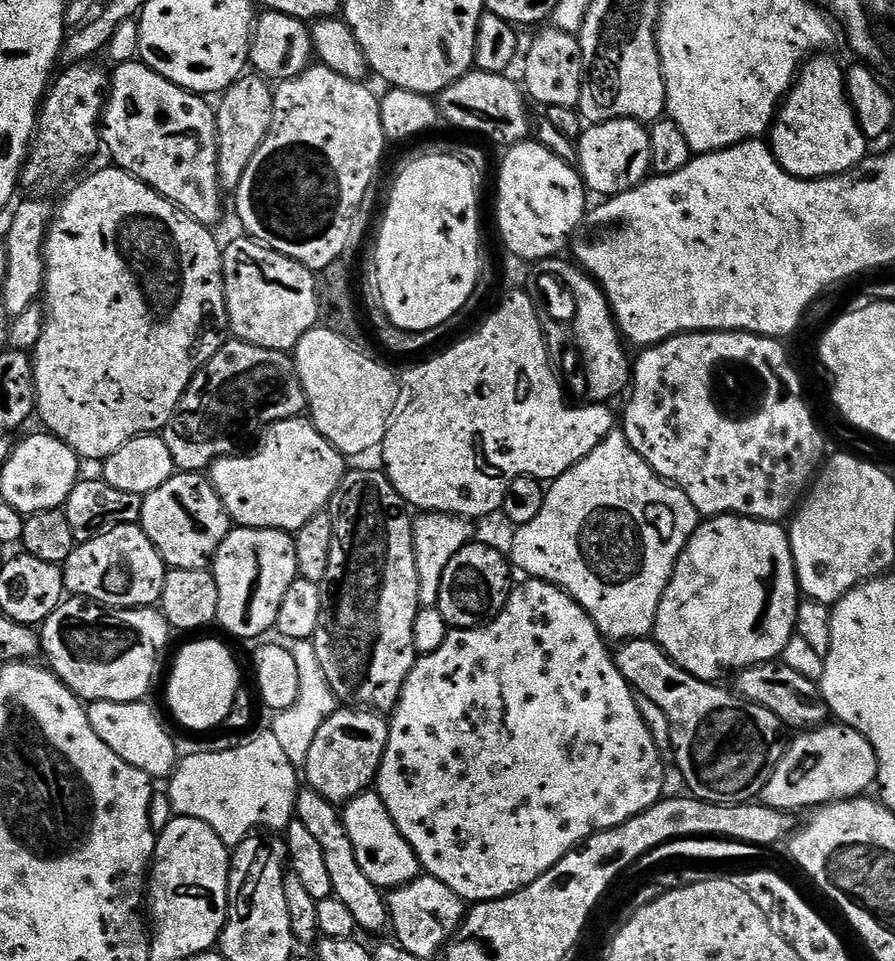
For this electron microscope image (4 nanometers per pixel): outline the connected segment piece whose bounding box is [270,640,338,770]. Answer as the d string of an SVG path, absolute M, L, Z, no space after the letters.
M297 640L291 645L294 663L298 666L298 698L294 698L294 706L275 713L271 718L270 730L274 738L278 738L286 758L296 769L303 769L306 757L310 755L310 745L314 743L314 734L322 727L322 722L330 718L338 707L334 690L330 690L330 682L326 682L326 674L322 674L322 662L318 662L317 645L312 640Z

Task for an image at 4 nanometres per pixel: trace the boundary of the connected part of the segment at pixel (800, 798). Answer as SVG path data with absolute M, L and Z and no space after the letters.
M829 722L821 727L804 730L796 741L787 745L784 757L772 772L762 793L763 803L771 808L795 813L796 808L815 810L838 800L860 798L876 782L878 762L874 746L858 730L847 728L839 722Z

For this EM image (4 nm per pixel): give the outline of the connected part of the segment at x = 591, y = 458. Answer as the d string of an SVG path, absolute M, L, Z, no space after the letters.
M614 430L598 446L594 446L594 450L590 450L590 454L586 454L586 458L582 458L570 470L566 470L566 474L562 474L558 479L547 485L544 501L542 502L542 514L538 514L538 518L533 518L531 522L519 525L513 531L516 533L512 536L510 563L513 569L520 571L521 568L525 572L523 574L525 577L544 580L547 584L553 584L555 588L560 588L563 592L573 596L584 607L586 614L596 624L596 627L599 628L600 635L609 641L639 640L647 637L655 629L656 615L658 614L658 606L662 602L662 594L670 582L672 571L686 546L686 542L694 534L694 530L700 523L702 523L700 511L690 502L690 498L686 498L686 494L682 494L682 490L677 488L676 485L663 480L638 455L634 450L634 446L630 446L630 442L624 437L623 431Z

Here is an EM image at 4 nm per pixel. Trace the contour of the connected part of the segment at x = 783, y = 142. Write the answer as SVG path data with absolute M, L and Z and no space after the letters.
M816 54L801 67L772 121L770 147L782 170L803 180L824 180L828 176L840 176L843 172L858 167L869 155L870 142L864 137L864 131L856 121L852 102L848 98L846 72L843 67L840 69L838 61L831 60L828 54Z

